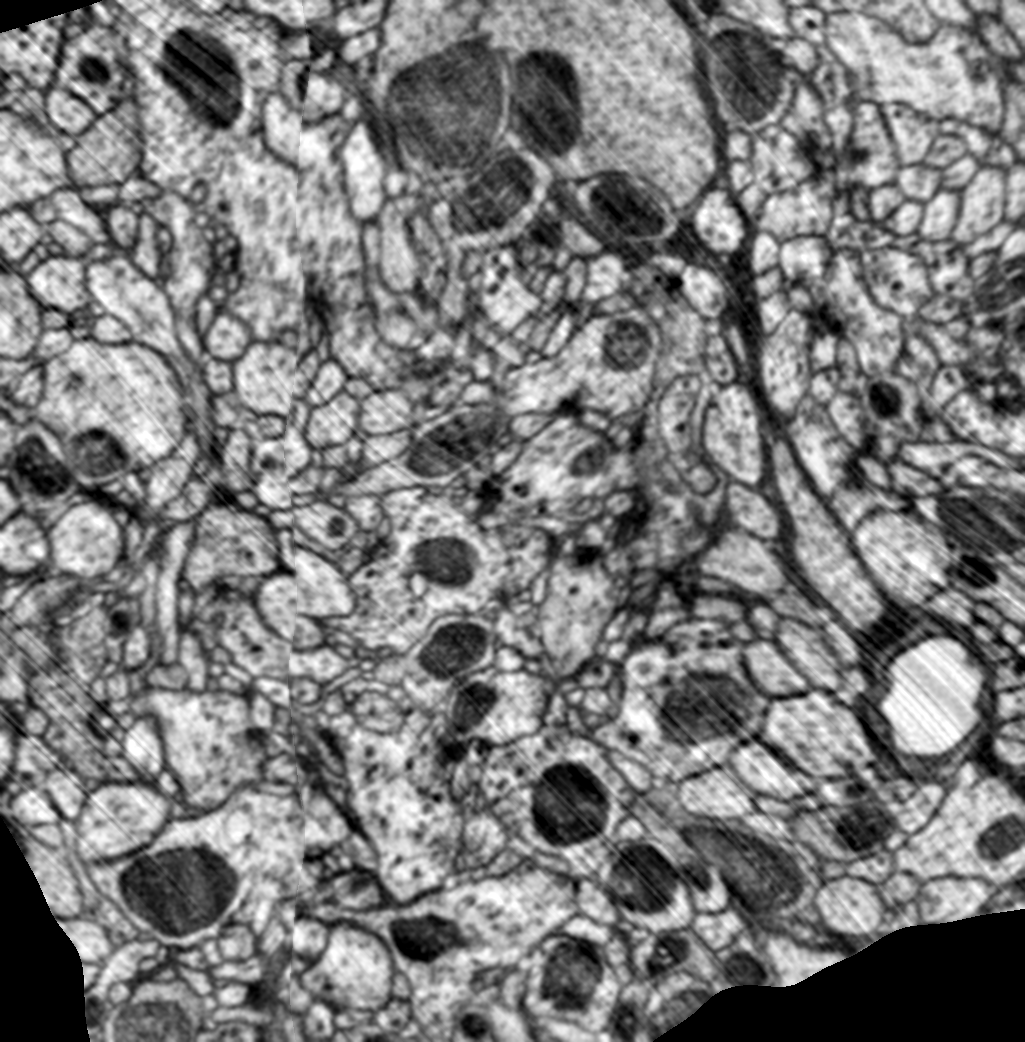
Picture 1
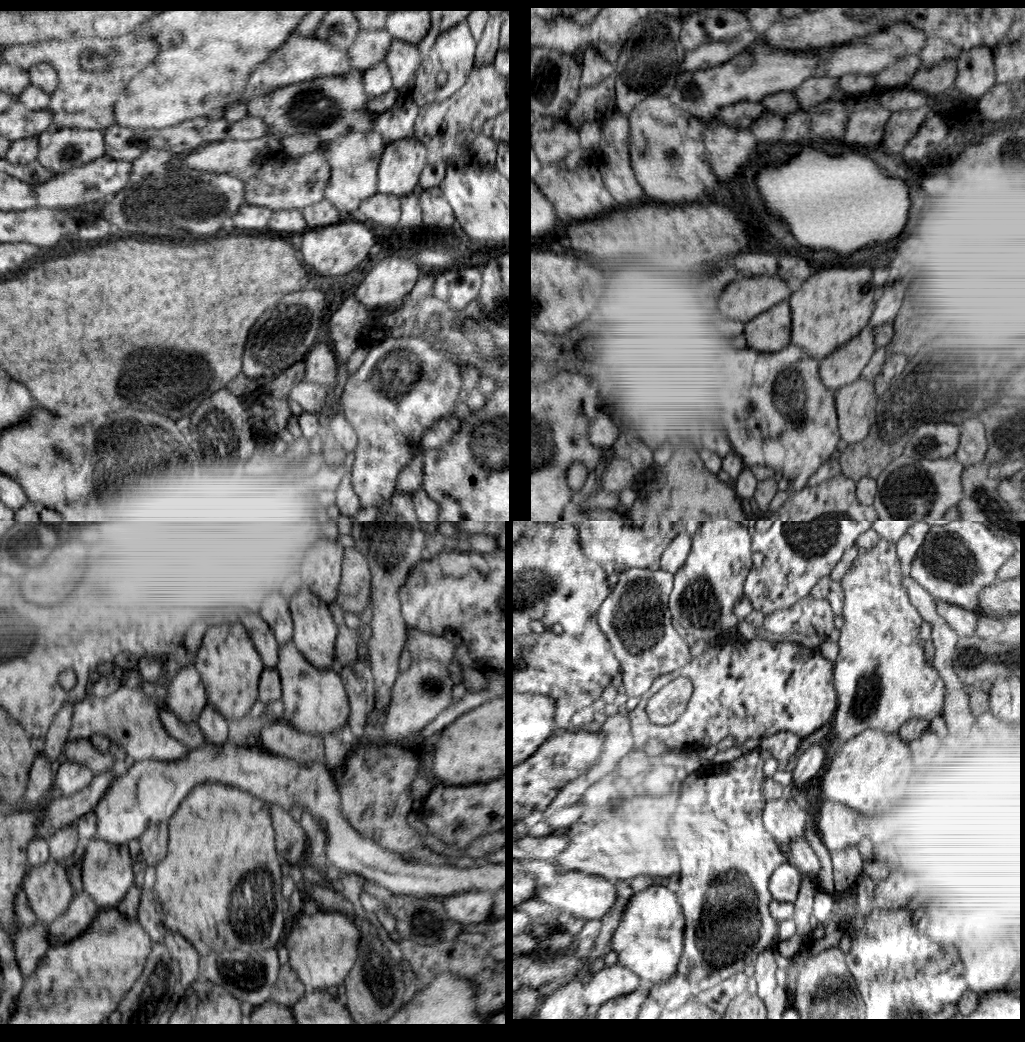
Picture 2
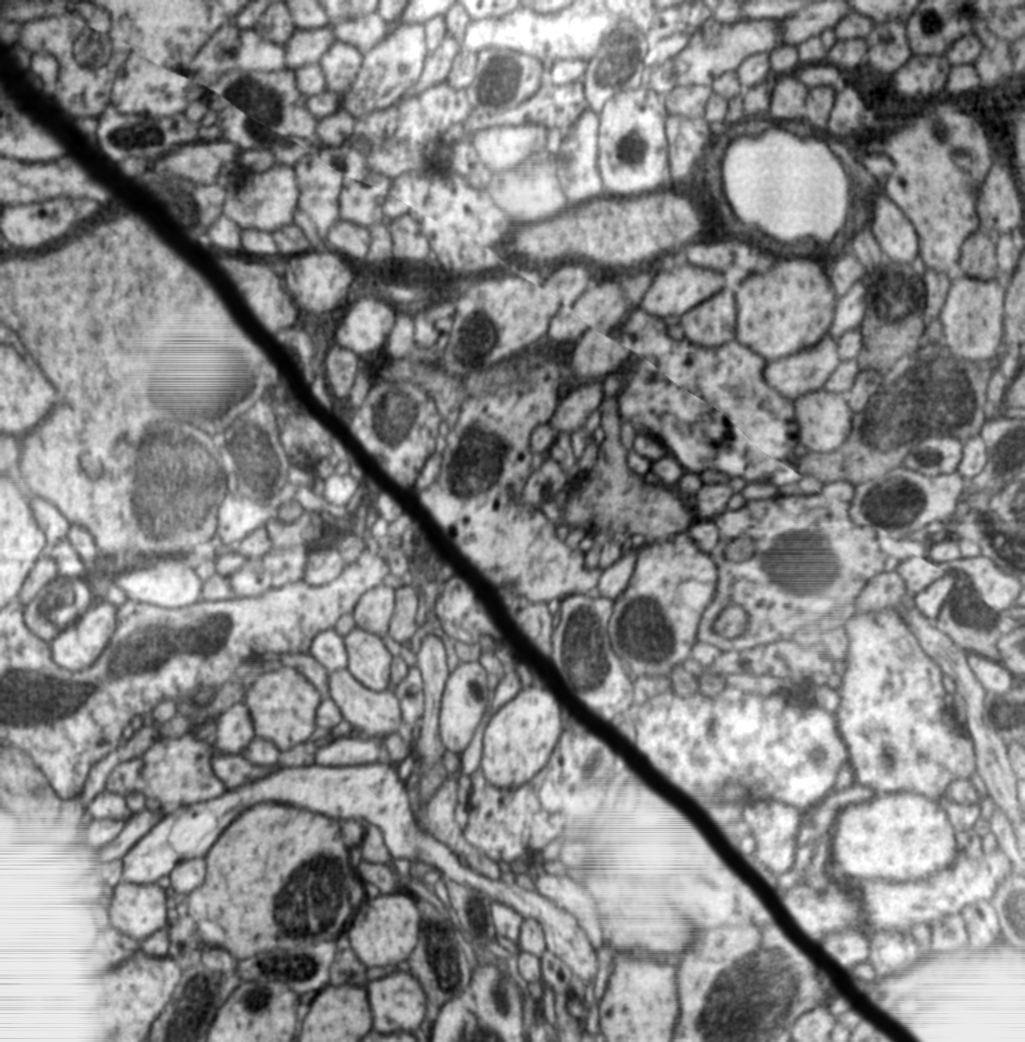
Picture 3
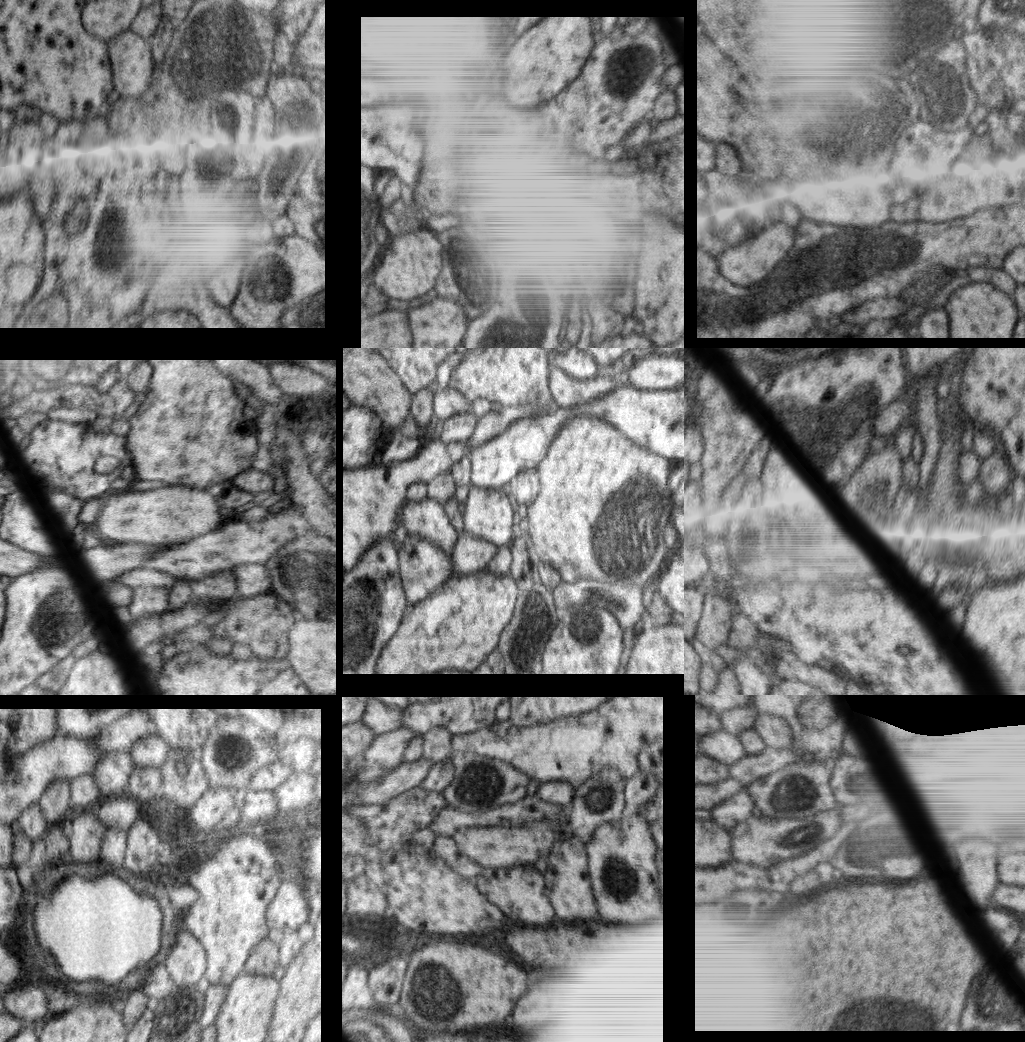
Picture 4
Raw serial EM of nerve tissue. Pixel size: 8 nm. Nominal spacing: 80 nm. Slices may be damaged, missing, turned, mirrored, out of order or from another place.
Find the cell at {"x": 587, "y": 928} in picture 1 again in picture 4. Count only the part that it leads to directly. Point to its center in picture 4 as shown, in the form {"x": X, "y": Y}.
{"x": 225, "y": 284}

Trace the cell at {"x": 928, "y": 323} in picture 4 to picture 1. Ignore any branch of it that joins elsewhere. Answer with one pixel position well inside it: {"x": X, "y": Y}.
{"x": 227, "y": 337}

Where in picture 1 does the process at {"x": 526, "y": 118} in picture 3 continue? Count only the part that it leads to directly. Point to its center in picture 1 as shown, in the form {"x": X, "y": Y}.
{"x": 906, "y": 480}

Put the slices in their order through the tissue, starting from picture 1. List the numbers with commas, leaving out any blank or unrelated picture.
1, 2, 3, 4

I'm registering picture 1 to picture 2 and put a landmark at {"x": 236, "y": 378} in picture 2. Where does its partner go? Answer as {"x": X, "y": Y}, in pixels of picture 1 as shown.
{"x": 567, "y": 182}

